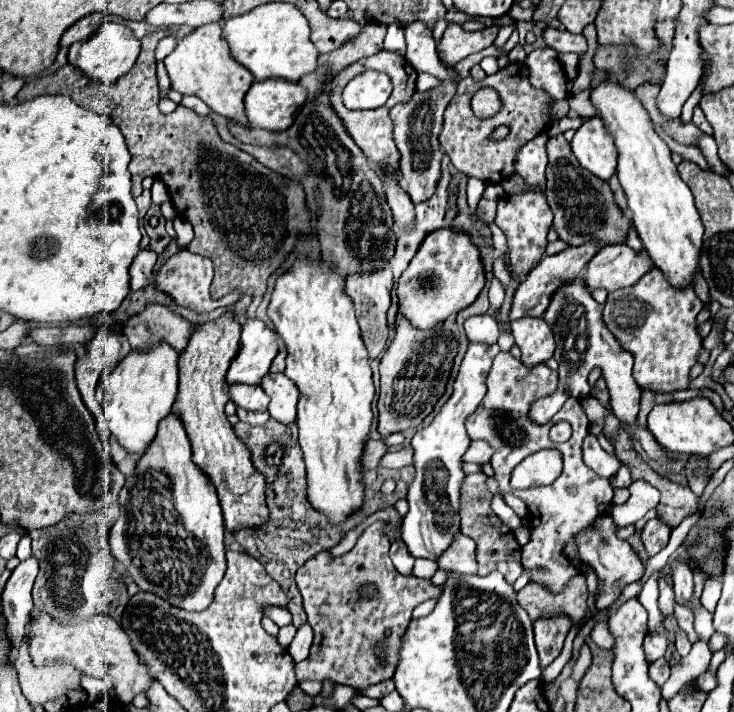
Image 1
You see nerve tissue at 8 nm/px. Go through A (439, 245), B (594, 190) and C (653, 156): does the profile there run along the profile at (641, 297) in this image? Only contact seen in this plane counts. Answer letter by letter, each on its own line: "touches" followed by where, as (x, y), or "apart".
A: apart
B: apart
C: touches (668, 282)

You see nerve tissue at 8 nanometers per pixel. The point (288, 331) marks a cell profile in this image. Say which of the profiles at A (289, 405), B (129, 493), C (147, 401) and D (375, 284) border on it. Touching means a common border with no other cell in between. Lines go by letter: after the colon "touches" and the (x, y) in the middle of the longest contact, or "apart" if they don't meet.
A: touches (298, 391)
B: apart
C: apart
D: touches (356, 319)

